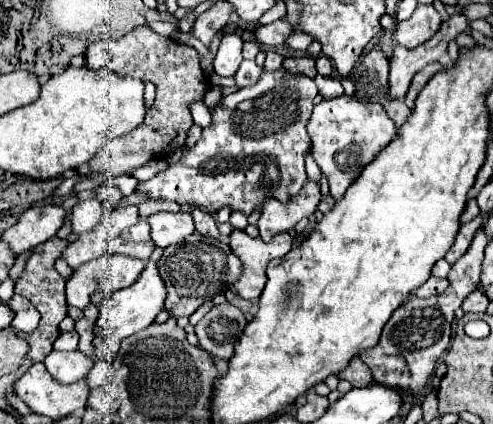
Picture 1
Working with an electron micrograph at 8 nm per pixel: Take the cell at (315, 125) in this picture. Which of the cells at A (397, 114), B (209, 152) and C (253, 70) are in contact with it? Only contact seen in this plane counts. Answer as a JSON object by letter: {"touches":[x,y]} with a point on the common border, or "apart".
{"A":{"touches":[388,116]},"B":{"touches":[306,128]},"C":"apart"}

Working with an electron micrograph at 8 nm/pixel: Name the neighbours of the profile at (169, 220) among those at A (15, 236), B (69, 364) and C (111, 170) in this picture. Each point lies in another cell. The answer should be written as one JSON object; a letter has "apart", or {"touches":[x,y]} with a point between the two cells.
{"A":"apart","B":"apart","C":"apart"}

